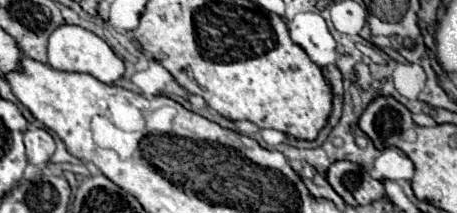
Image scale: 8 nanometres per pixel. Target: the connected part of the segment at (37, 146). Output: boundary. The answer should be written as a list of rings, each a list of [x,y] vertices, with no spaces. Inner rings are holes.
[[[31,127],[25,133],[25,147],[27,147],[29,163],[33,163],[33,165],[49,161],[51,155],[55,153],[55,141],[53,141],[51,133],[41,127]]]

